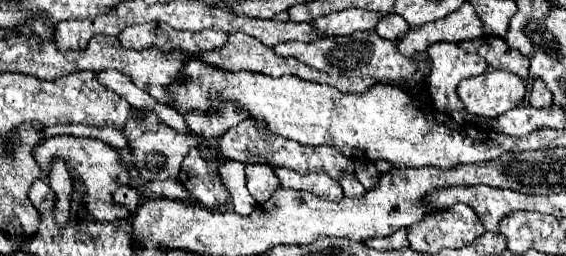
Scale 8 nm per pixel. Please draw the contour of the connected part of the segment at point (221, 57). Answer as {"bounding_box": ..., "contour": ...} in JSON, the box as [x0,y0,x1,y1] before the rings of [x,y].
{"bounding_box":[198,31,368,93],"contour":[[[242,31],[232,33],[228,45],[224,45],[222,49],[216,49],[216,51],[210,51],[210,53],[202,53],[202,55],[198,55],[198,59],[206,61],[206,63],[210,63],[210,65],[214,63],[214,65],[218,65],[218,67],[222,67],[222,69],[230,69],[230,71],[246,69],[246,71],[258,71],[258,73],[264,73],[264,75],[272,75],[272,77],[280,77],[280,75],[298,75],[298,77],[308,79],[308,81],[318,81],[318,83],[326,83],[326,85],[332,83],[332,85],[334,85],[336,89],[340,89],[342,93],[344,93],[344,91],[346,91],[346,93],[350,93],[350,91],[352,91],[352,93],[354,93],[354,91],[360,93],[360,91],[364,91],[364,89],[368,87],[366,81],[362,81],[362,79],[330,77],[328,73],[318,73],[316,69],[312,69],[312,67],[300,63],[300,61],[294,59],[294,57],[280,57],[280,55],[274,53],[272,47],[262,45],[258,39],[254,39],[254,37],[250,37],[250,35],[242,33]]]}

